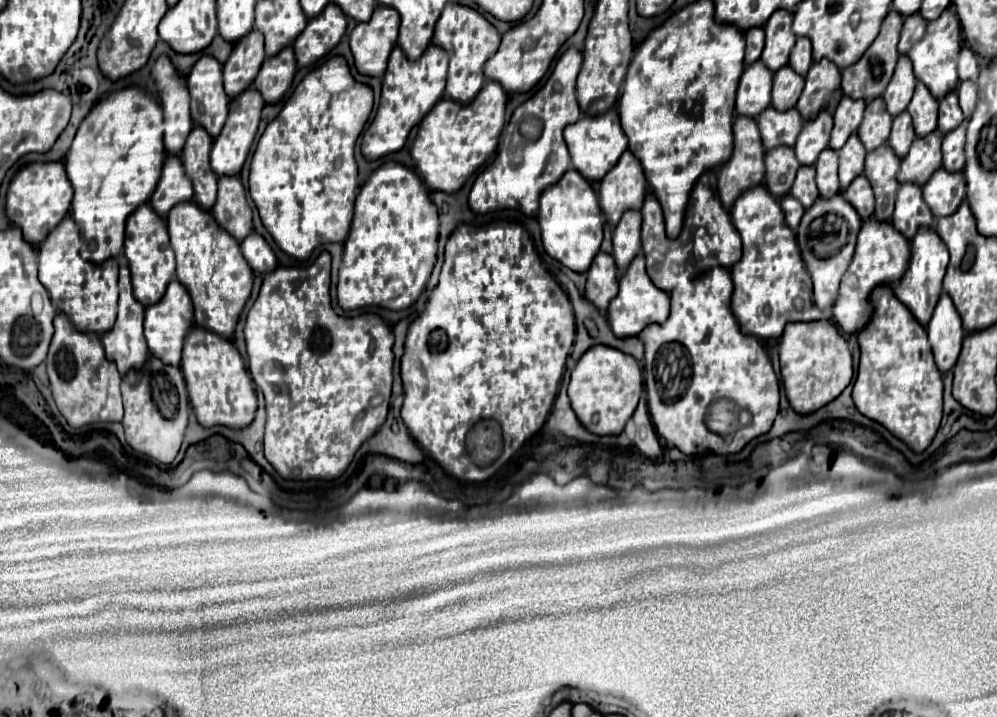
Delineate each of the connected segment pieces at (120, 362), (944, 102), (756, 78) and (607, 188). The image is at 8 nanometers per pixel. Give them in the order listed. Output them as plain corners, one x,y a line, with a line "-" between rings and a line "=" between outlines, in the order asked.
123,262
121,272
119,272
119,314
117,314
115,326
101,336
103,348
107,350
107,358
111,358
117,364
121,374
127,374
129,368
141,366
147,360
149,350
147,350
147,342
143,336
143,310
145,310
143,304
133,296
133,290
131,290
129,266
=
951,90
947,96
943,96
939,100
939,126
937,126
937,130
941,134
947,134
947,130
953,130
963,120
965,118
963,118
963,112
957,104
957,94
955,94
955,90
=
761,60
749,64
737,88
737,114
757,118
771,104
771,82
773,72
=
625,150
619,162
603,176
599,204
611,224
617,224
625,210
639,210
647,192
647,180
641,162

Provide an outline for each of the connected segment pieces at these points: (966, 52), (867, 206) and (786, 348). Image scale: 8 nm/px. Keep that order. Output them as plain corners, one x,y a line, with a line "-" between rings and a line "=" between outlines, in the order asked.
963,46
963,50
959,52
959,62
957,62
957,72
959,72
959,78
971,78
971,80
977,80
977,74
979,74
979,68
977,68
977,54
=
863,174
857,176
849,184
849,188
843,192
843,196
851,202
851,206
859,212
859,216
863,220
867,220
873,214
873,210
875,210
875,198
873,198
873,188
871,188
867,176
863,176
=
829,320
789,322
779,344
781,378
789,404
799,414
809,414
835,400
853,378
853,364
847,340

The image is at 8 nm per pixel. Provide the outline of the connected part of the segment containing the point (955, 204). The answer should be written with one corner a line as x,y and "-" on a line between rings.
939,168
923,184
923,200
931,208
935,218
953,214
965,198
965,178
963,172
947,172

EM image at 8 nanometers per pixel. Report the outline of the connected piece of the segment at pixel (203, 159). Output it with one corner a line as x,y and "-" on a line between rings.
195,126
185,142
185,148
181,150
181,162
185,168
185,174
193,182
195,196
193,200
205,208
211,210
217,198
217,174
209,166
209,152
211,152
213,138
207,134
203,126

